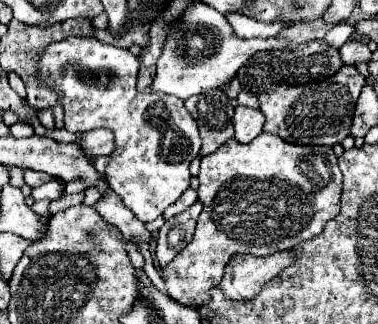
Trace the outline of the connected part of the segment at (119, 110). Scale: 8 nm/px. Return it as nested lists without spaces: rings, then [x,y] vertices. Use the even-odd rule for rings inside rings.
[[[71,36],[47,46],[39,54],[35,68],[37,78],[47,88],[51,88],[57,96],[61,92],[65,130],[83,132],[93,128],[109,128],[113,132],[115,150],[109,156],[105,178],[135,218],[141,222],[151,222],[161,216],[169,204],[181,198],[191,182],[189,164],[201,148],[199,128],[181,98],[167,96],[163,92],[143,94],[137,90],[137,56],[125,48],[101,44],[97,38]],[[83,70],[93,74],[103,70],[111,72],[109,86],[103,88],[93,80],[85,80],[81,76]],[[167,132],[173,134],[169,140],[165,140]]]

